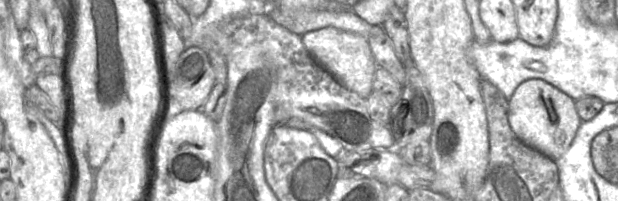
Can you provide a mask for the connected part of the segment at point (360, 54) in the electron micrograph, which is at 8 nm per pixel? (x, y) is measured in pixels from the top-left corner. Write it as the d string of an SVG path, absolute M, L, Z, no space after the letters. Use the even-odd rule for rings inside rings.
M323 27L304 33L301 40L314 60L348 90L362 98L371 94L373 76L378 66L373 58L366 36L335 27Z

